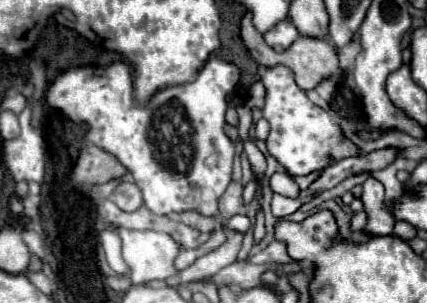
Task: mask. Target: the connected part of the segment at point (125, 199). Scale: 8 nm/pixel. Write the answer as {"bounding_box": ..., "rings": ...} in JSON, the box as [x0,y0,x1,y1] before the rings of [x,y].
{"bounding_box":[113,182,143,212],"rings":[[[119,182],[113,192],[113,200],[125,212],[133,212],[143,204],[141,192],[139,192],[137,184],[133,184],[133,182]]]}

